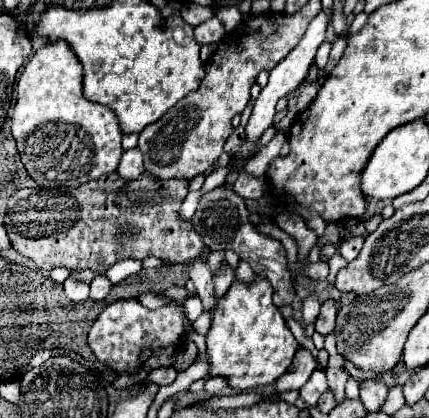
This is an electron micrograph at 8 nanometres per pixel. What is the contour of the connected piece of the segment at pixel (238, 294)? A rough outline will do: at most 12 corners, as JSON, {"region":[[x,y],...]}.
{"region":[[256,276],[234,280],[206,334],[208,374],[246,392],[298,342]]}

